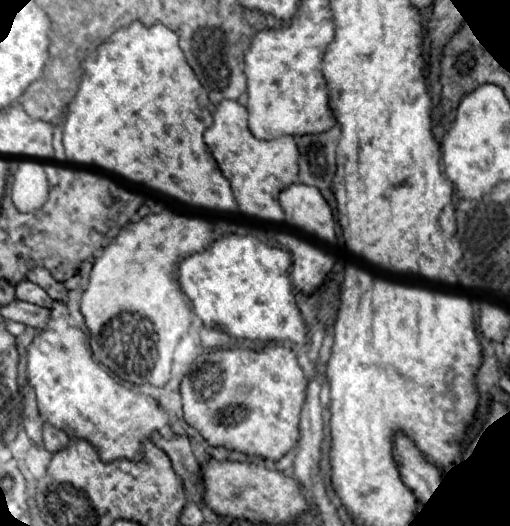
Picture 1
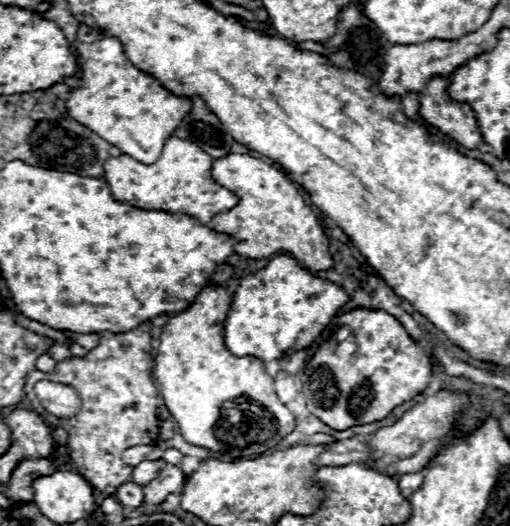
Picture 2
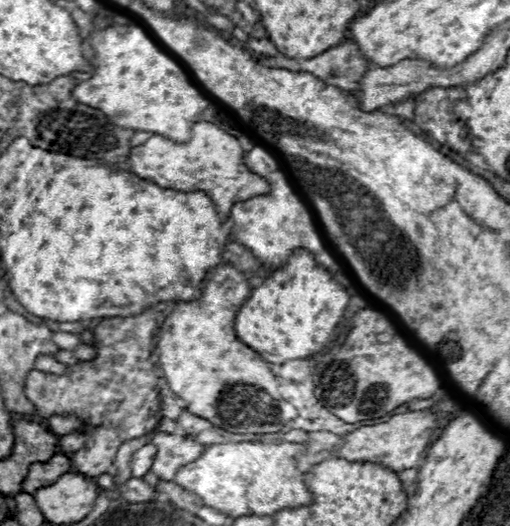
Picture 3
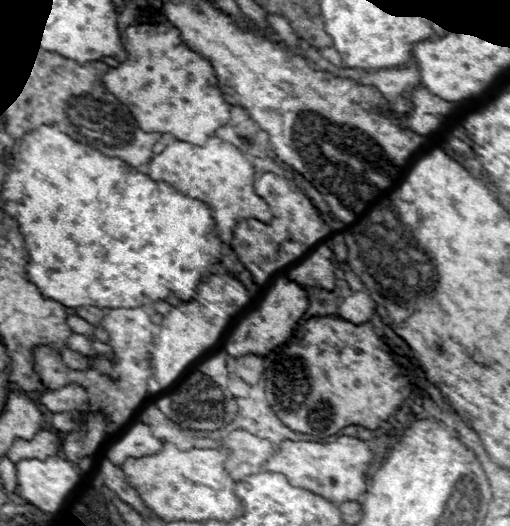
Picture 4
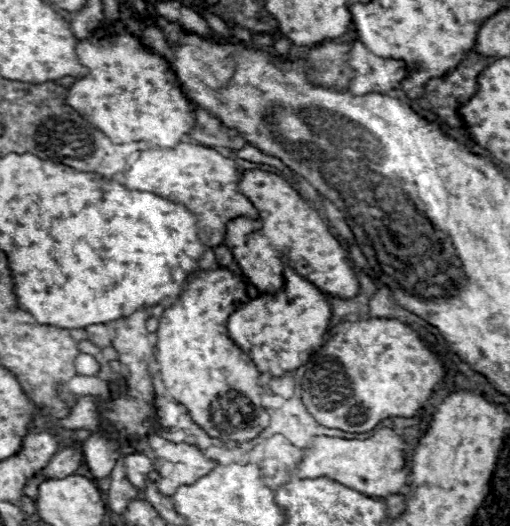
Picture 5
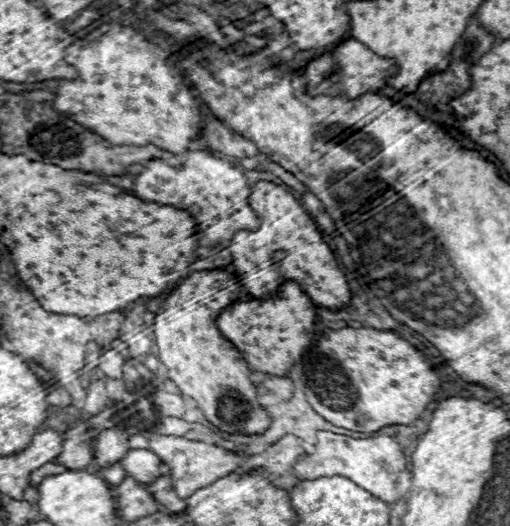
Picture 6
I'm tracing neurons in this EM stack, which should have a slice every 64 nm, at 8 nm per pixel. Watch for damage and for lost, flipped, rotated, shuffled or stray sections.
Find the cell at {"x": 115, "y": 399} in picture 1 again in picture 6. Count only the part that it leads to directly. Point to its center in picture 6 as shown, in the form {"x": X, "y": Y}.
{"x": 229, "y": 513}

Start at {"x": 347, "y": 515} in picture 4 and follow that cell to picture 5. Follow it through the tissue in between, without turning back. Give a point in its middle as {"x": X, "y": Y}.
{"x": 396, "y": 505}

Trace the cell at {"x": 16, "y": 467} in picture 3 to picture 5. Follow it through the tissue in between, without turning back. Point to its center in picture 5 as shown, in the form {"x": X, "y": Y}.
{"x": 6, "y": 478}

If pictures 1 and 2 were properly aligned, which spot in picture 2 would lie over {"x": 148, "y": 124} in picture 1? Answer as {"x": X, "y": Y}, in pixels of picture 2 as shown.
{"x": 68, "y": 238}

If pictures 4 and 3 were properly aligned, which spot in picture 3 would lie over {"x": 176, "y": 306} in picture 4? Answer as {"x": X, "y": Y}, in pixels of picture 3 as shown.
{"x": 178, "y": 303}

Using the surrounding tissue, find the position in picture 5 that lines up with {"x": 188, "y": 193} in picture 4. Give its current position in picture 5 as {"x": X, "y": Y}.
{"x": 168, "y": 198}

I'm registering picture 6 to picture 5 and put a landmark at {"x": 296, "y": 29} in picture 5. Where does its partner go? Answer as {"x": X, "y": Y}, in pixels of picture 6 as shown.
{"x": 300, "y": 30}

